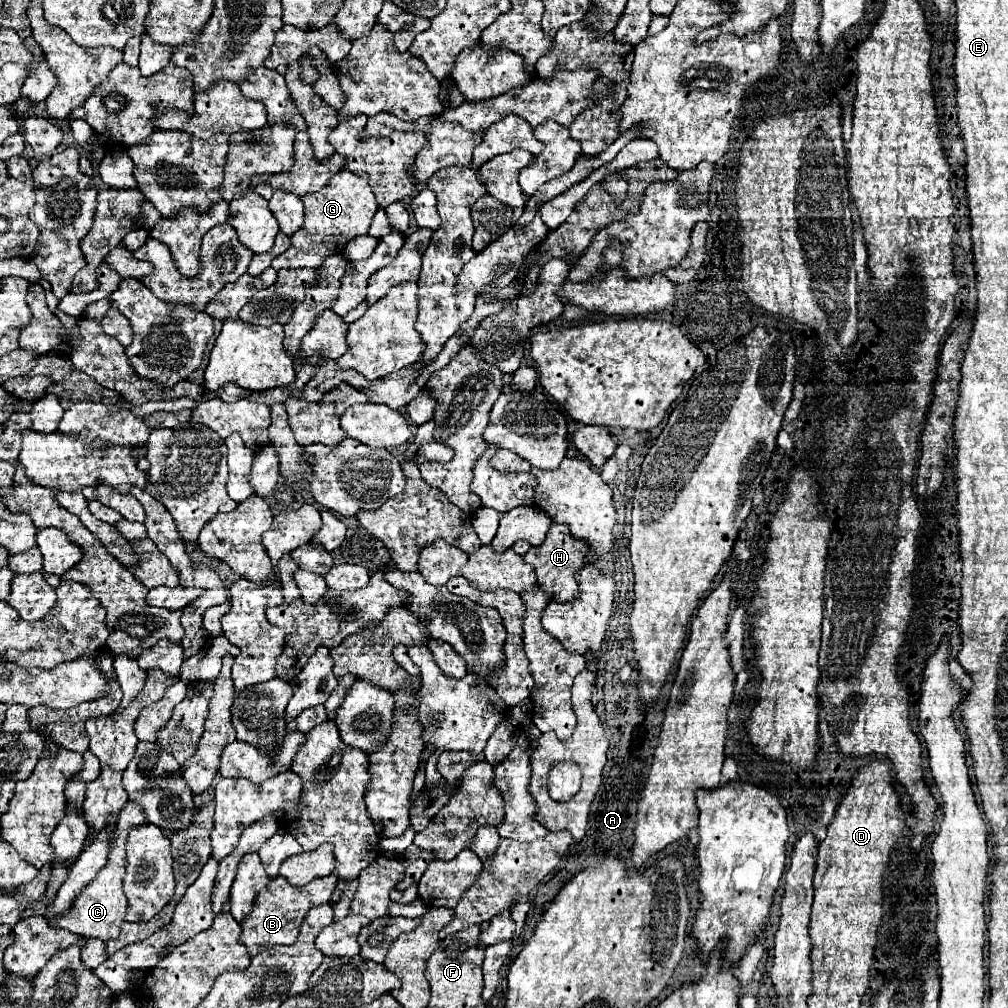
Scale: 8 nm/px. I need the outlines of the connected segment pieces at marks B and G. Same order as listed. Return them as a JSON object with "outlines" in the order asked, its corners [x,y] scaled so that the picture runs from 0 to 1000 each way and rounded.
{"outlines":[[[[323,868],[317,872],[308,874],[302,880],[292,880],[288,878],[282,870],[272,870],[252,892],[250,904],[238,914],[240,926],[238,926],[238,936],[246,939],[248,947],[254,949],[260,941],[270,939],[270,938],[288,938],[294,934],[298,926],[298,918],[302,908],[312,900],[312,898],[321,898],[327,896],[327,888],[331,886],[335,876],[333,868]]],[[[345,168],[335,170],[321,188],[302,193],[300,199],[302,199],[302,223],[288,235],[288,247],[282,249],[278,255],[272,255],[270,265],[274,269],[315,265],[323,255],[337,251],[347,237],[363,233],[367,219],[375,207],[373,195],[363,176],[355,176]]]]}

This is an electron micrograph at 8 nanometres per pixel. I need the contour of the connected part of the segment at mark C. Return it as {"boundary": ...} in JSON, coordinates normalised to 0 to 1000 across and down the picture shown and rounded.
{"boundary":[[[127,795],[121,805],[119,805],[119,813],[117,813],[117,818],[115,818],[115,824],[111,826],[109,830],[109,846],[107,846],[107,856],[99,862],[99,866],[77,886],[77,890],[73,892],[71,900],[67,902],[67,906],[62,906],[62,908],[56,908],[52,912],[48,912],[48,918],[50,920],[62,920],[62,922],[67,922],[79,930],[97,930],[101,934],[109,934],[109,932],[115,932],[119,928],[119,918],[123,914],[123,906],[125,906],[125,888],[121,884],[121,874],[123,874],[123,862],[125,862],[125,844],[123,844],[123,838],[125,838],[125,832],[127,832],[127,826],[133,822],[133,820],[139,820],[139,818],[145,818],[143,814],[143,805],[137,797],[133,795]]]}

